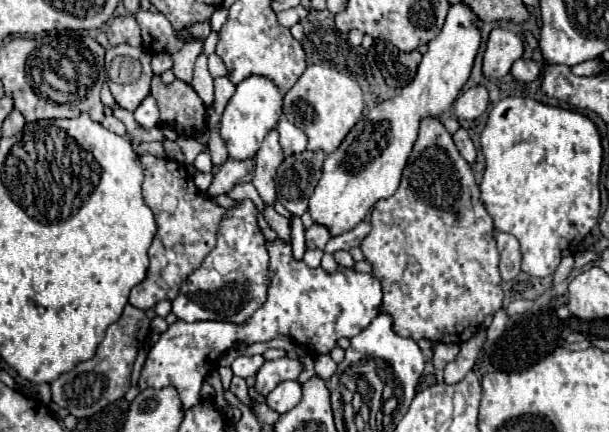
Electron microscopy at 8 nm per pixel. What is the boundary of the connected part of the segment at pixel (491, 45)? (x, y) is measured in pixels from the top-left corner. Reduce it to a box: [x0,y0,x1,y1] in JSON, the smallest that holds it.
[483,28,523,78]

